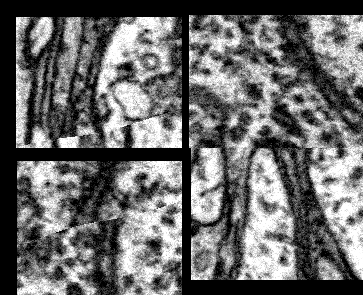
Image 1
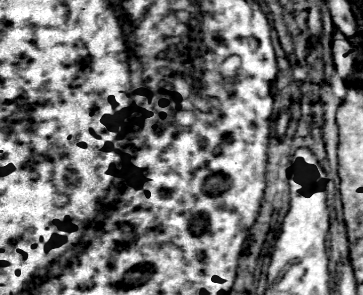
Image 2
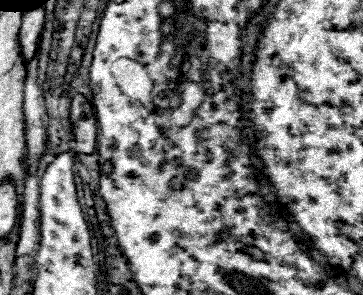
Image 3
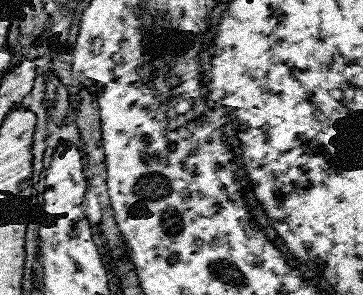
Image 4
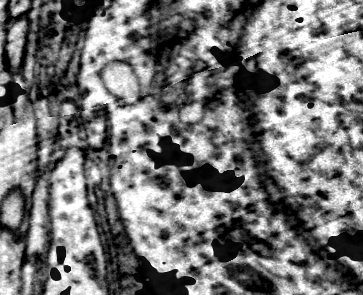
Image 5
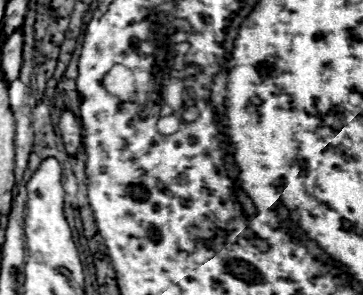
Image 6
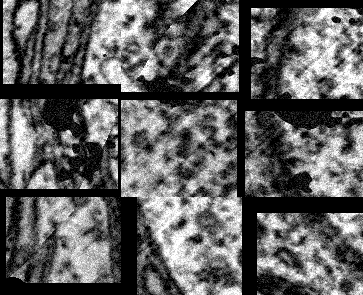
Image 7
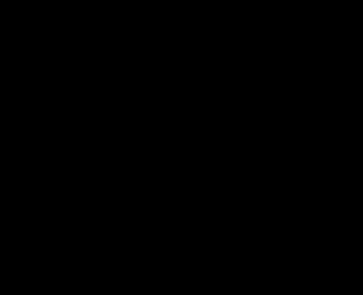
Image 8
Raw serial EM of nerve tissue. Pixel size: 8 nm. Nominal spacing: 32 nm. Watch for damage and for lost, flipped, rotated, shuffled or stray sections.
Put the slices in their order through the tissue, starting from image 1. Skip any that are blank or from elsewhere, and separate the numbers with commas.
1, 7, 3, 5, 6, 2, 4

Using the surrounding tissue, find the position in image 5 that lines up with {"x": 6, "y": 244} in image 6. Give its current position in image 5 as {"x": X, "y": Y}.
{"x": 28, "y": 233}

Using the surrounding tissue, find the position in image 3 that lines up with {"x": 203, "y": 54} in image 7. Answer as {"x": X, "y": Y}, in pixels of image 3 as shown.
{"x": 195, "y": 74}

